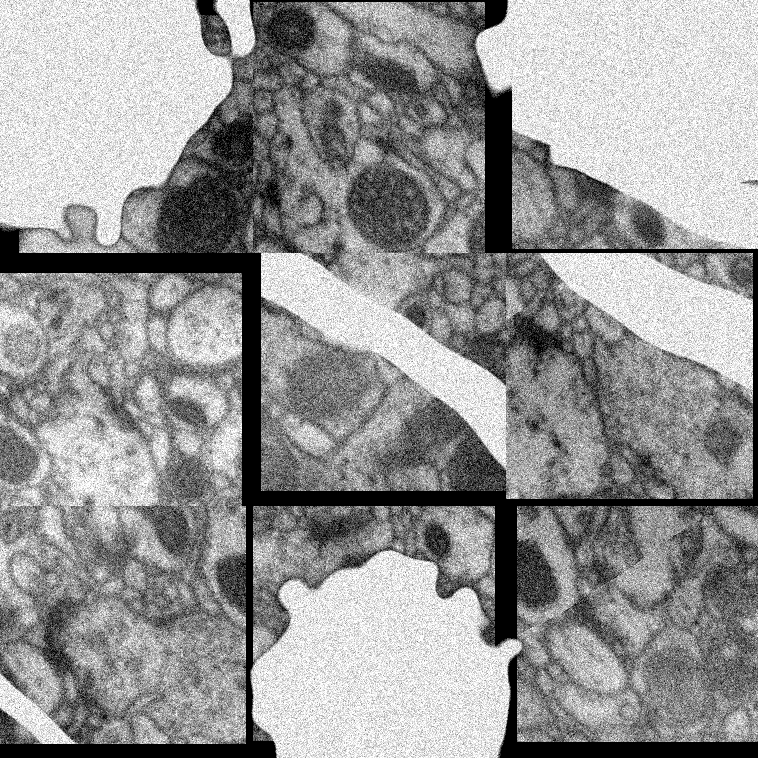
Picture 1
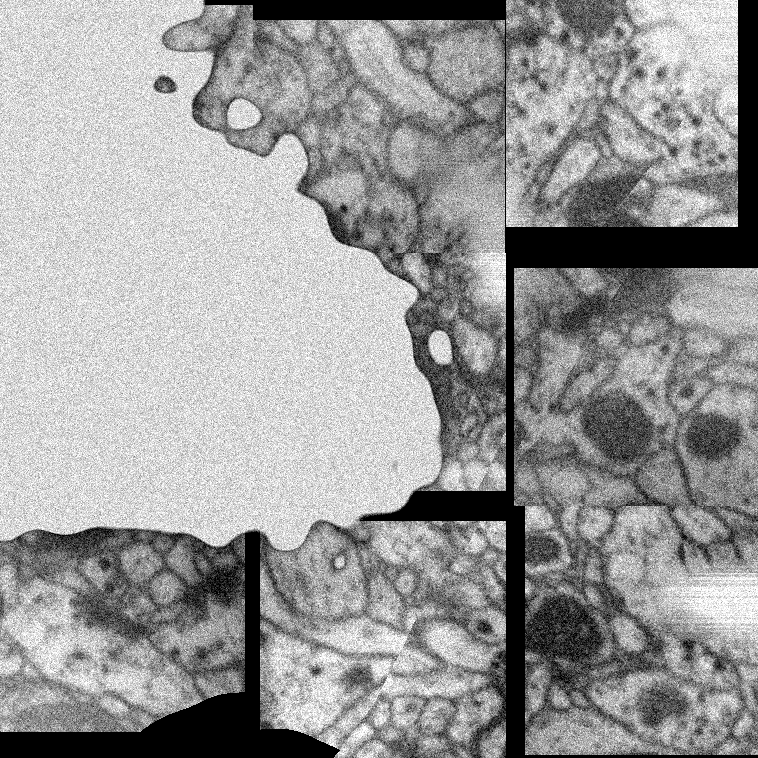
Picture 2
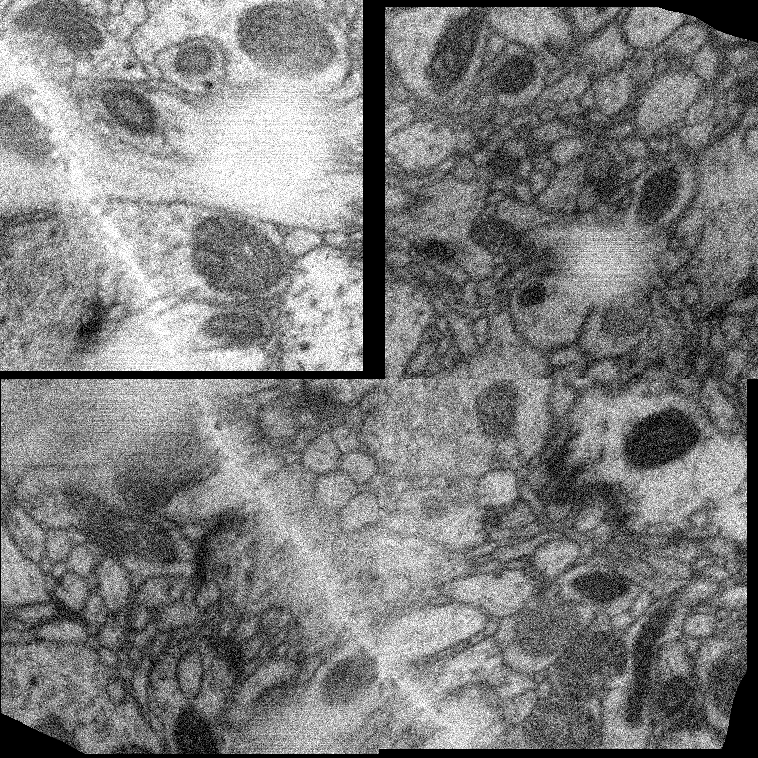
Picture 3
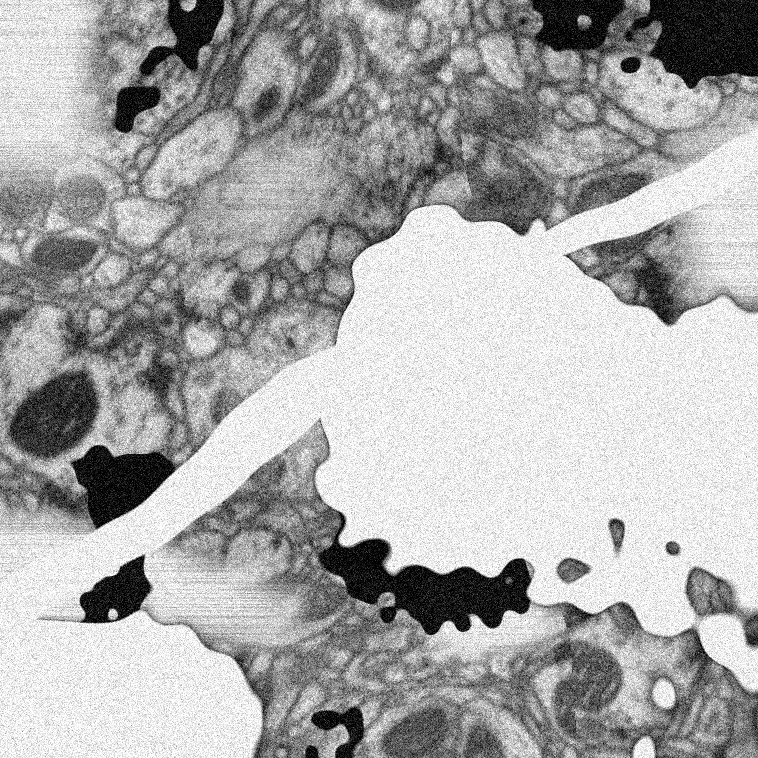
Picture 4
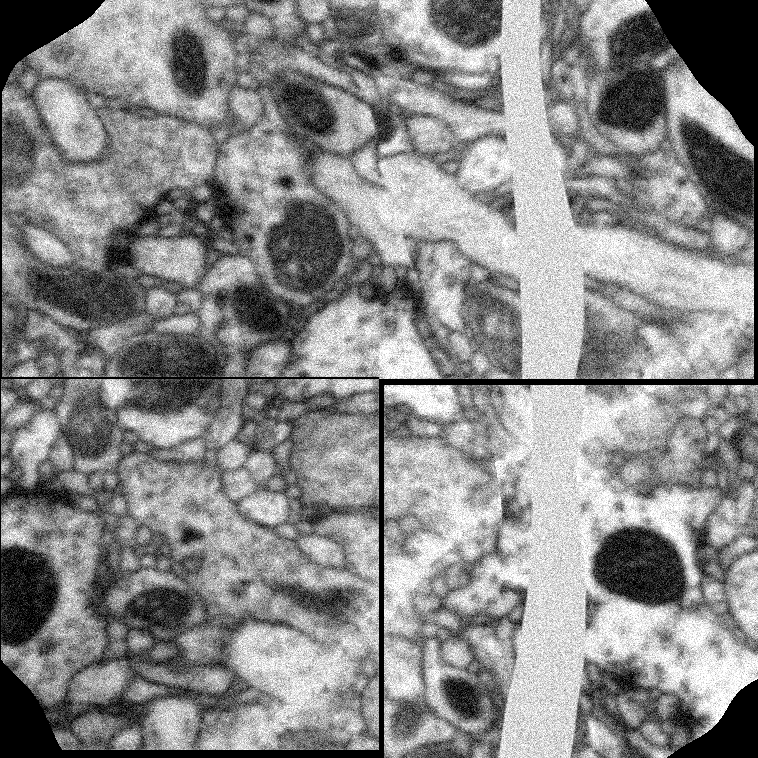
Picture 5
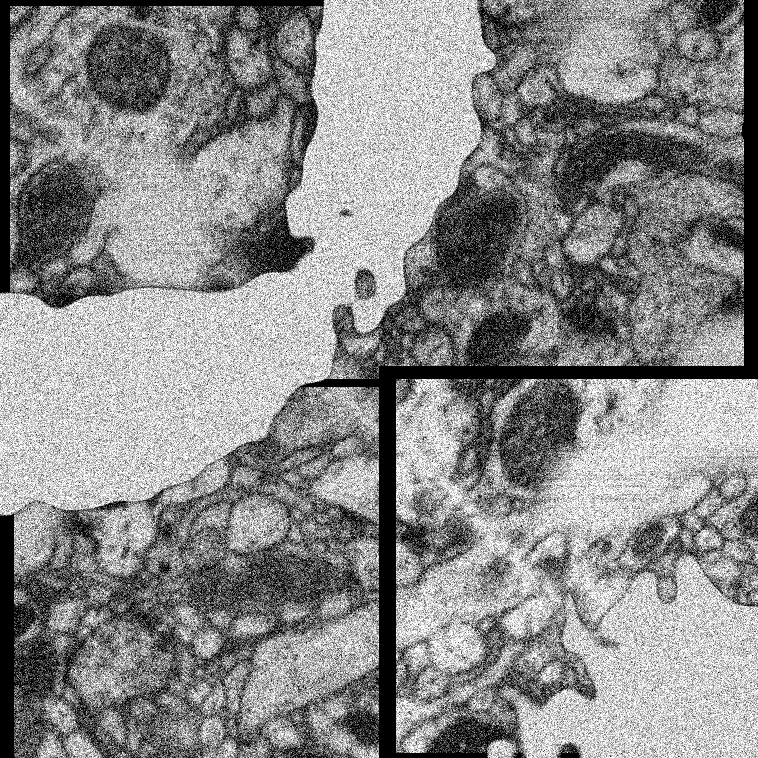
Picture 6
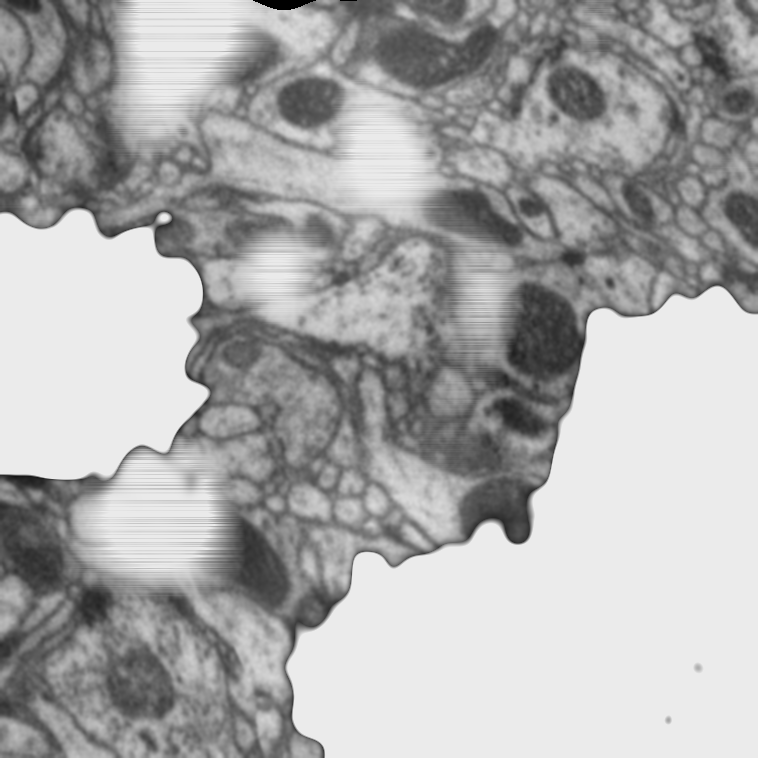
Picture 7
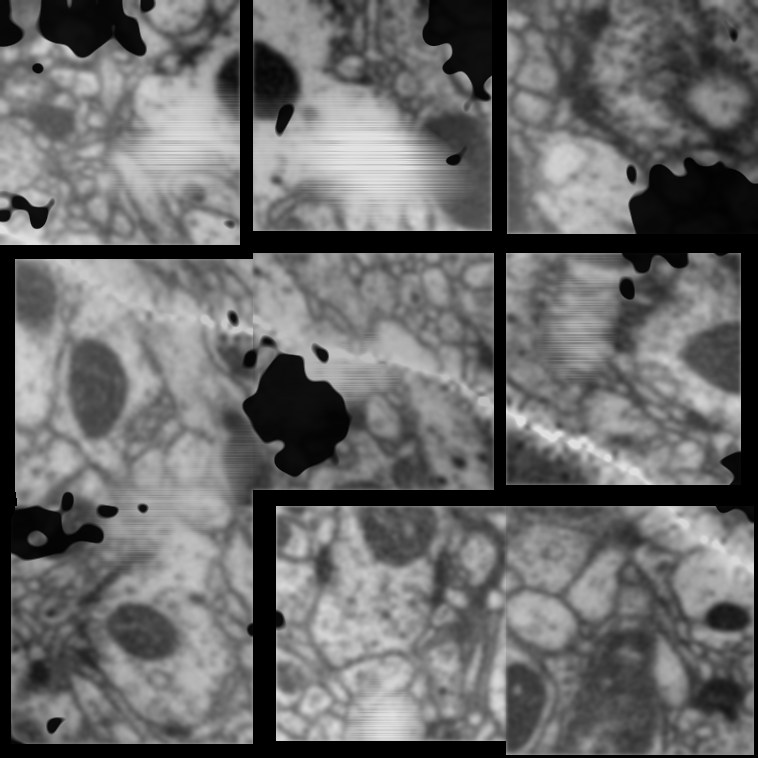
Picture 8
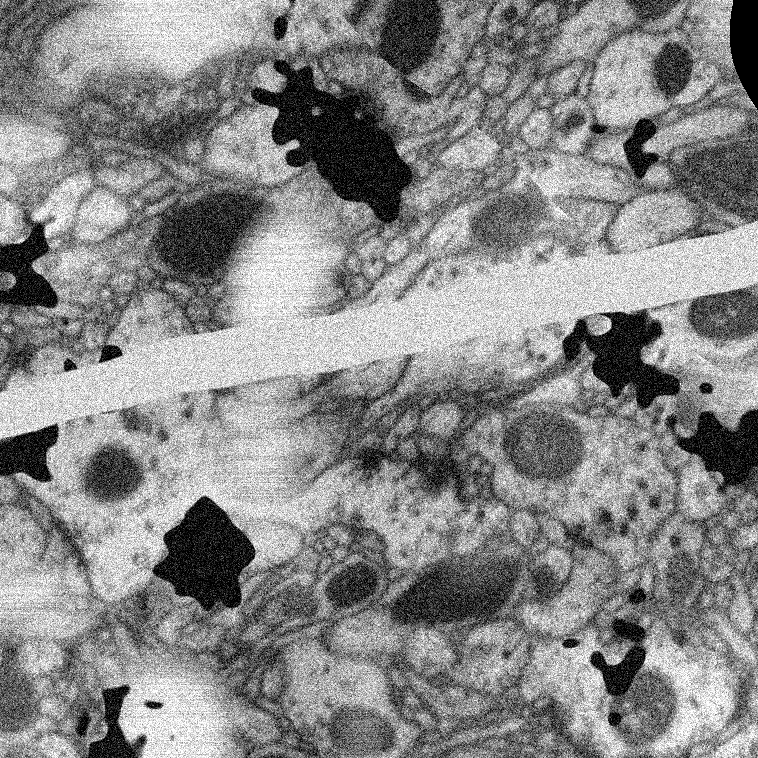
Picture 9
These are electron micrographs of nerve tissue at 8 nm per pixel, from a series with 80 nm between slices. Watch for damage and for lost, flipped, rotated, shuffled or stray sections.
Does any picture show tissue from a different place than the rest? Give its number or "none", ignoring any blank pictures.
2

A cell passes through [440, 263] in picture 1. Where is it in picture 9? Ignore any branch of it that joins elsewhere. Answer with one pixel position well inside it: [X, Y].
[637, 76]

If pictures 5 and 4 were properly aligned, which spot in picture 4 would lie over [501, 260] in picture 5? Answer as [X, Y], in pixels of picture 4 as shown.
[333, 637]

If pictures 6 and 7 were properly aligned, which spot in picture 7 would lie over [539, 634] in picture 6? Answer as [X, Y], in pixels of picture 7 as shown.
[503, 152]

